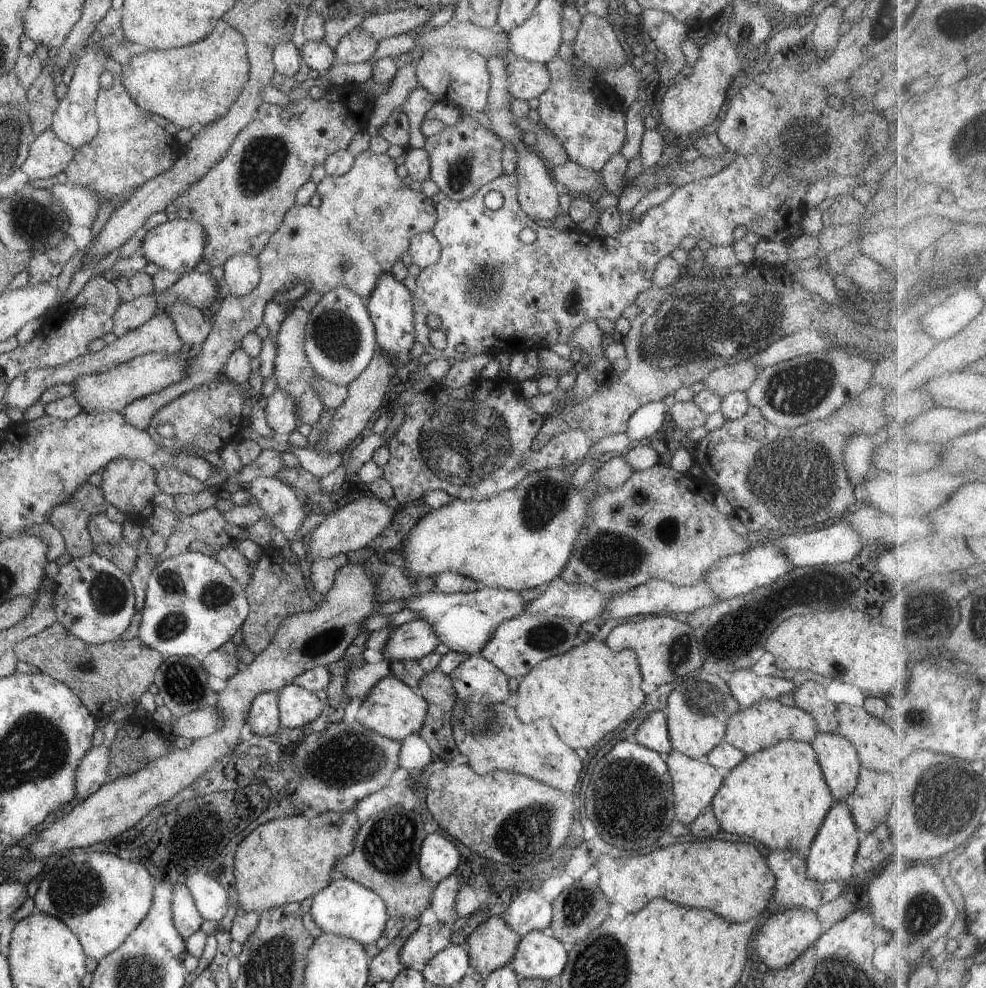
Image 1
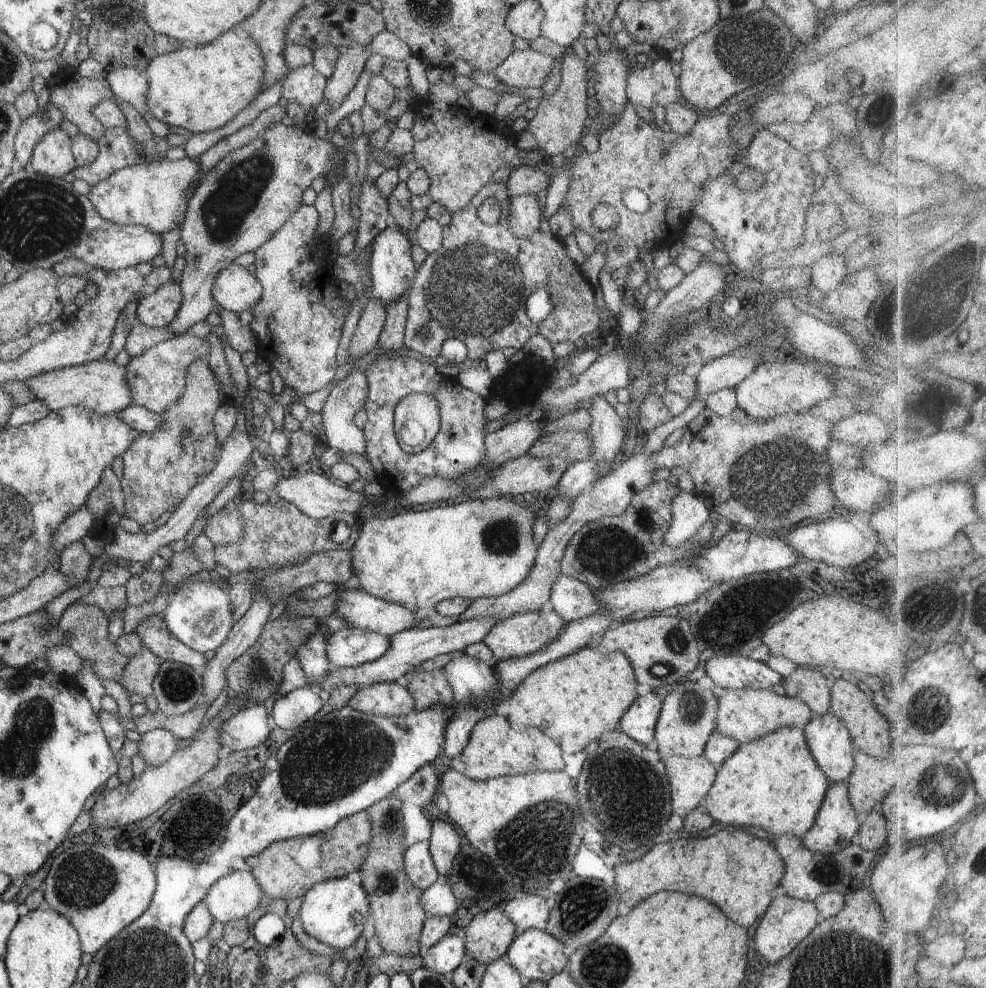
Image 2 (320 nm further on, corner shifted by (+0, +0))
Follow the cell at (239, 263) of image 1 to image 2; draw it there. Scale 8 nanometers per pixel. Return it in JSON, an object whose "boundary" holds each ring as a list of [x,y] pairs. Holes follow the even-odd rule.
{"boundary":[[[233,263],[218,274],[209,297],[219,308],[240,315],[258,304],[262,292],[255,275]]]}

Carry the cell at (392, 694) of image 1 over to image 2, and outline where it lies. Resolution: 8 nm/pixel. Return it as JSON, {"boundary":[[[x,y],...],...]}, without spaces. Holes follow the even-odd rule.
{"boundary":[[[396,682],[361,687],[348,702],[354,711],[386,717],[408,716],[415,711],[414,698]]]}

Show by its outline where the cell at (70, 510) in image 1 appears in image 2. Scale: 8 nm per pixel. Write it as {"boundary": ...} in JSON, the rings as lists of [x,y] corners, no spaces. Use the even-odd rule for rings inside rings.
{"boundary":[[[108,466],[102,474],[100,484],[90,492],[86,508],[94,514],[91,531],[101,539],[110,538],[120,527],[120,518],[125,516],[125,497],[121,479]]]}

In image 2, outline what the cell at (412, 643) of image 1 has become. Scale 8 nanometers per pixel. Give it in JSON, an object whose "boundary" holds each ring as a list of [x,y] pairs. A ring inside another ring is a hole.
{"boundary":[[[344,628],[327,638],[326,656],[336,667],[356,667],[374,662],[390,648],[390,637],[362,628]]]}

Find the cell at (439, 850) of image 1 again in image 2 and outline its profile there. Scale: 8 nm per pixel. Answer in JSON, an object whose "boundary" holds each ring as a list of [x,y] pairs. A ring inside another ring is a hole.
{"boundary":[[[429,840],[416,842],[404,852],[404,871],[414,888],[424,891],[441,880],[430,853]]]}

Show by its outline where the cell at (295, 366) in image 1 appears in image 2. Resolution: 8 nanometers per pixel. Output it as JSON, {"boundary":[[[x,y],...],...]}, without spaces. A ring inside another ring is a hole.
{"boundary":[[[313,205],[300,206],[272,239],[256,250],[253,263],[255,278],[263,289],[260,301],[250,310],[254,320],[249,325],[258,338],[259,358],[278,371],[284,388],[295,391],[300,401],[303,395],[324,389],[334,381],[343,325],[351,308],[351,303],[342,302],[338,296],[337,278],[332,276],[335,262],[328,252],[327,238],[318,236],[318,220]],[[317,247],[319,251],[314,254],[312,250]]]}

